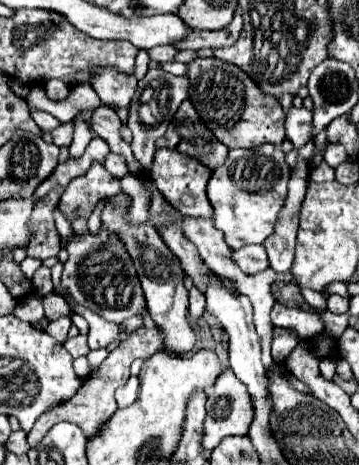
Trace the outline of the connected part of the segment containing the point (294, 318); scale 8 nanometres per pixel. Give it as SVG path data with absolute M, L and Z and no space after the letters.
M279 302L273 306L271 322L279 328L295 330L301 340L307 340L315 334L321 334L321 330L325 328L325 322L321 320L321 312L289 308L289 306L283 306Z

